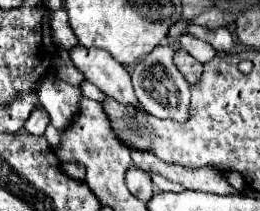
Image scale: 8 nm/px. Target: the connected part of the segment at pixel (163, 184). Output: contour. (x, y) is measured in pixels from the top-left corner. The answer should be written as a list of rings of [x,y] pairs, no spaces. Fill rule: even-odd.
[[[151,176],[151,180],[153,180],[153,184],[159,188],[159,190],[163,190],[163,192],[167,192],[167,190],[171,190],[171,192],[181,192],[181,190],[185,190],[181,184],[175,184],[175,182],[171,182],[171,180],[167,180],[167,178],[163,178],[163,176]]]

